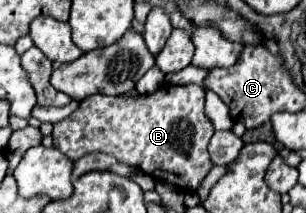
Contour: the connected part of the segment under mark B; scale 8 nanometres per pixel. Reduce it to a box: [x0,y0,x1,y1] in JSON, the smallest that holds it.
[53,84,215,192]

